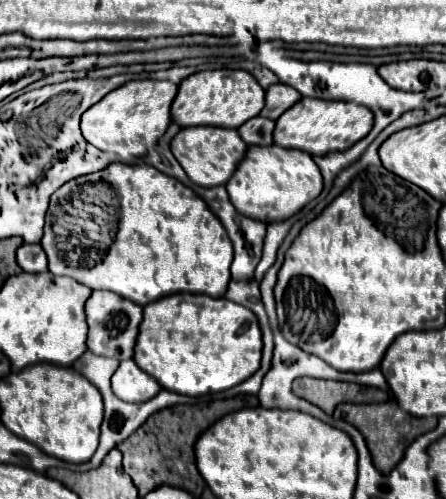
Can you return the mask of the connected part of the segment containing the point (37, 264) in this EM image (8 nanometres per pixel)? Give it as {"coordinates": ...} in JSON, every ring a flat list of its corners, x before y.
{"coordinates":[[21,245,17,249,17,263,23,271,27,273,41,273,41,271,47,271,47,257,45,257,45,251,41,245]]}

